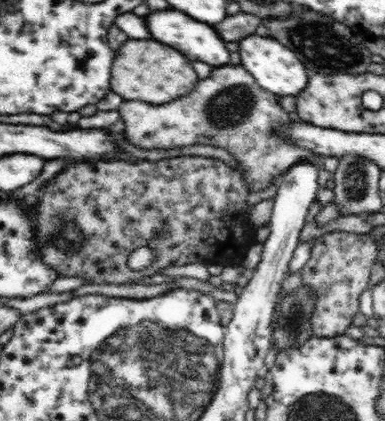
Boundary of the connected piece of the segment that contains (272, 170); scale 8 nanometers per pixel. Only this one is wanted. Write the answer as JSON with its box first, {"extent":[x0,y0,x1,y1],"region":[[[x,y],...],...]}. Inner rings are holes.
{"extent":[117,65,323,191],"region":[[[224,65],[213,69],[211,77],[201,79],[199,87],[191,91],[191,95],[185,95],[183,99],[173,99],[169,103],[152,105],[140,101],[124,101],[117,109],[125,121],[126,135],[131,135],[131,143],[141,149],[164,149],[183,148],[196,144],[205,144],[223,148],[235,156],[241,164],[241,174],[250,182],[253,191],[266,189],[271,183],[278,182],[284,172],[299,161],[301,157],[313,158],[315,166],[323,169],[321,157],[312,154],[311,151],[303,150],[292,143],[284,141],[281,137],[272,137],[272,129],[279,128],[289,123],[288,112],[279,104],[279,96],[264,91],[256,84],[256,80],[239,65]],[[203,131],[211,131],[215,139],[199,139]]]}

